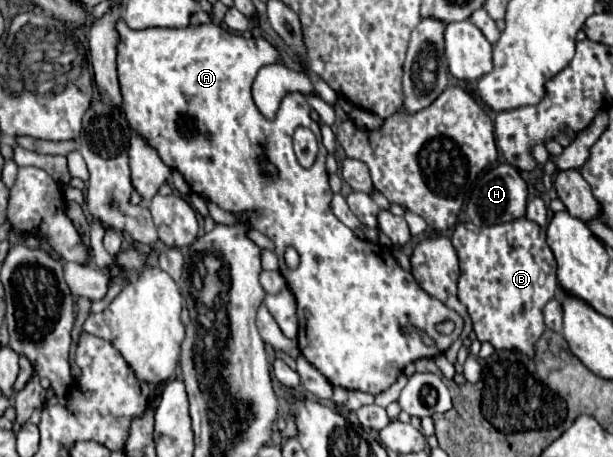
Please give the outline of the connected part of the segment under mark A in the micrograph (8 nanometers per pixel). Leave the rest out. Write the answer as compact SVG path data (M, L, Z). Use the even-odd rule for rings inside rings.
M118 20L118 32L118 78L124 100L124 114L130 128L158 152L166 166L178 168L192 192L218 204L222 210L232 212L236 218L248 222L252 228L274 242L280 274L296 298L298 348L302 356L312 366L316 366L316 370L326 376L332 386L380 394L396 382L406 364L418 358L432 358L450 348L450 344L462 332L462 318L436 298L430 298L424 290L418 290L412 274L404 272L386 248L382 256L380 244L358 238L332 214L332 190L326 172L328 152L322 144L318 124L310 118L306 96L300 92L288 94L282 100L274 120L266 120L256 108L250 86L258 70L282 58L266 38L236 36L216 24L132 30L124 24L124 20ZM298 126L310 128L318 138L320 150L316 162L310 168L302 168L292 150L292 134ZM260 156L266 156L266 160L274 164L276 176L264 172ZM288 246L296 248L300 254L300 266L296 270L288 270L284 264L284 250ZM442 320L454 320L456 328L450 336L436 332L434 326ZM408 328L424 330L434 340L434 346L424 346L422 342L408 340Z

